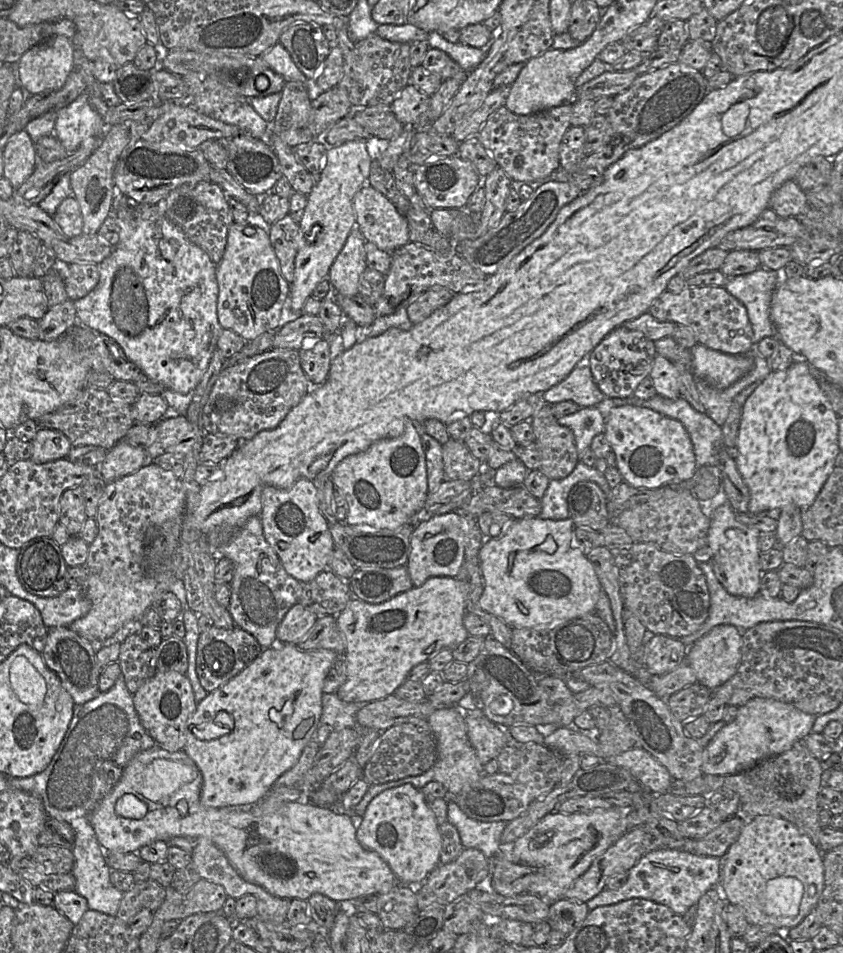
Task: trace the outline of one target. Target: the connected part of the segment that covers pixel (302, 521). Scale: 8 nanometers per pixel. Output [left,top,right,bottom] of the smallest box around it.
[260,479,335,583]

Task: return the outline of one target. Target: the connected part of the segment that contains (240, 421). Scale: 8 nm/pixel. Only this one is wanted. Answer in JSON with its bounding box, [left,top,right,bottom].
[202,349,310,440]

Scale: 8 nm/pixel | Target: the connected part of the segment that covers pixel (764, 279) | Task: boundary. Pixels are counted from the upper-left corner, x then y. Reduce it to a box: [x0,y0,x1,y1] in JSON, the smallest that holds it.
[724,267,783,347]

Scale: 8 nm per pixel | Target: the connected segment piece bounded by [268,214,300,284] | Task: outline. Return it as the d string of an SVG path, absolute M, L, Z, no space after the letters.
M289 215L271 225L269 238L279 261L284 279L291 284L294 279L295 258L297 255L296 236L299 224Z

